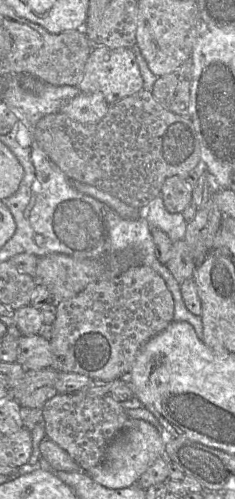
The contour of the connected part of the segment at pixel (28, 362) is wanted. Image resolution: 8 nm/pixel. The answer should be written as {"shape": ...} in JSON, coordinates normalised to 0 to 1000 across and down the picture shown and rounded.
{"shape":[[[85,671],[68,725],[106,743],[217,735],[226,707],[213,683],[170,671]]]}

